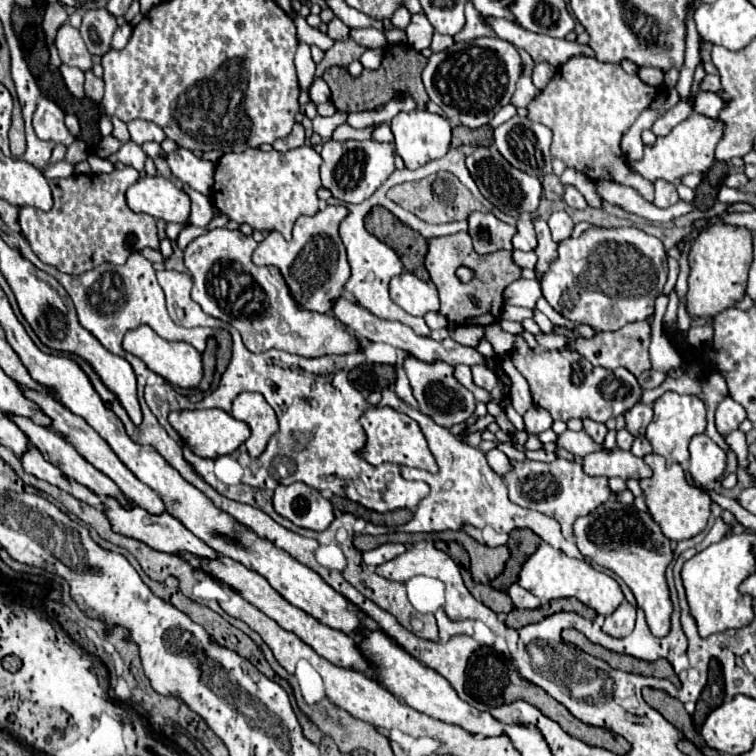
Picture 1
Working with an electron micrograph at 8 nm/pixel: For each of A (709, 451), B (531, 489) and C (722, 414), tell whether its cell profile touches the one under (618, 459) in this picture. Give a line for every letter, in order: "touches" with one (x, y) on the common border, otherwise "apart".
A: apart
B: touches (591, 474)
C: apart

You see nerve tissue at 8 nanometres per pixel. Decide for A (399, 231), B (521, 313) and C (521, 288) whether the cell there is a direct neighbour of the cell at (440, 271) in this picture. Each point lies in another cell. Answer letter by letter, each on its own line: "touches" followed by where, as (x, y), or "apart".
A: touches (424, 263)
B: touches (501, 311)
C: touches (506, 287)

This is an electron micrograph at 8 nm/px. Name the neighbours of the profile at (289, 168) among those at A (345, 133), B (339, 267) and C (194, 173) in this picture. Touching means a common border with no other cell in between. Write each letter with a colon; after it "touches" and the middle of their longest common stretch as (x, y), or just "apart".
A: apart
B: touches (294, 225)
C: touches (211, 179)

